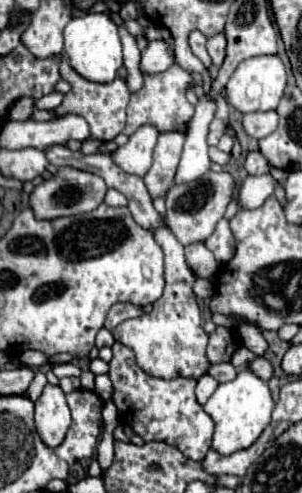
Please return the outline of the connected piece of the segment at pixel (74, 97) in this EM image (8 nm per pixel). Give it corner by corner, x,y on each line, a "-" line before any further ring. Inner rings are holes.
62,55
60,57
60,77
66,79
70,83
70,91
64,95
64,101
60,103
60,107
52,109
52,119
56,117
64,117
64,115
80,115
88,121
90,129
92,129
92,139
106,139
112,141
118,133
122,133
124,125
126,125
126,105
130,99
130,91
128,87
124,87
124,79
116,77
112,83
92,83
84,77
80,77
68,63
68,57

